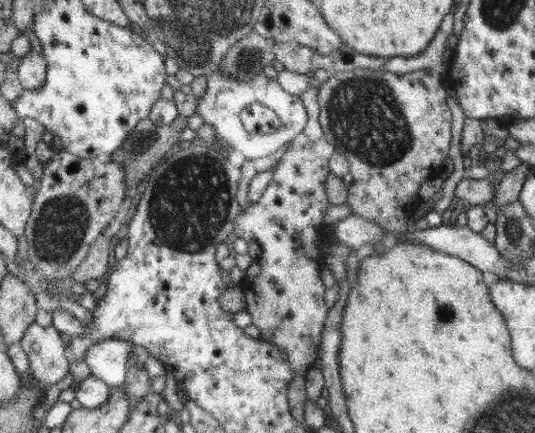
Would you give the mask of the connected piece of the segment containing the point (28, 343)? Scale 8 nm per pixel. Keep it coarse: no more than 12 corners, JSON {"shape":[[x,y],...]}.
{"shape":[[32,323],[21,338],[38,385],[69,371],[65,337]]}

